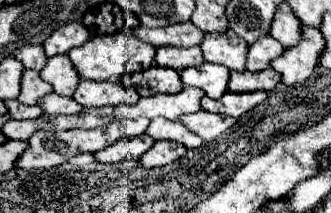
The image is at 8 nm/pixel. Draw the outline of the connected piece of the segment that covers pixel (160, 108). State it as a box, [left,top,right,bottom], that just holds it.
[116,87,202,121]

